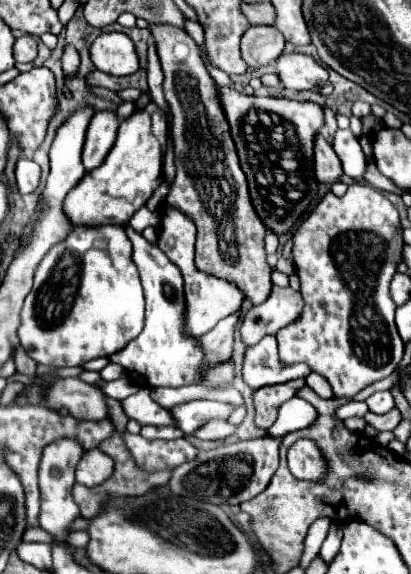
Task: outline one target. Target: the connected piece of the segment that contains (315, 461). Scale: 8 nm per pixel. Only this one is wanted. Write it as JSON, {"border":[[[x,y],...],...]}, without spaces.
{"border":[[[300,439],[289,448],[287,463],[292,475],[300,480],[321,479],[325,473],[322,452],[309,439]]]}

